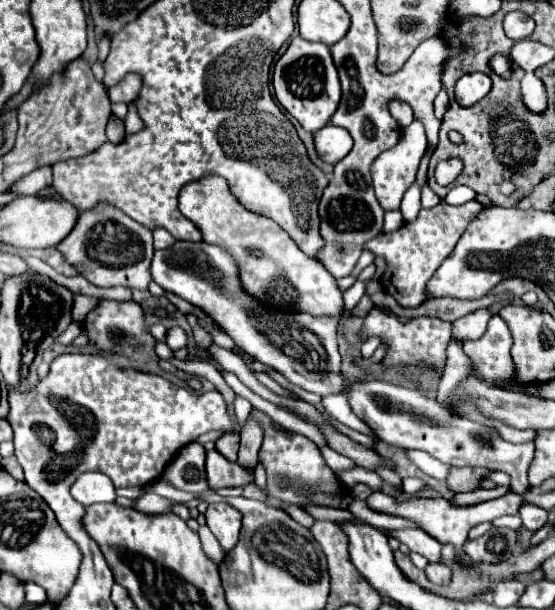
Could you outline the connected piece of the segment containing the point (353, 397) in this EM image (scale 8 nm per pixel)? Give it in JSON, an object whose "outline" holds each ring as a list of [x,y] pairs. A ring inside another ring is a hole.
{"outline":[[[371,382],[371,384],[355,384],[349,392],[349,404],[353,412],[375,432],[375,436],[387,444],[395,444],[401,448],[417,448],[425,450],[431,456],[447,462],[451,466],[469,466],[469,468],[489,468],[501,470],[511,476],[513,492],[525,492],[527,484],[527,468],[531,464],[535,444],[511,444],[497,436],[497,432],[479,426],[471,420],[459,418],[445,410],[437,400],[425,398],[419,392],[399,388],[387,382]]]}

